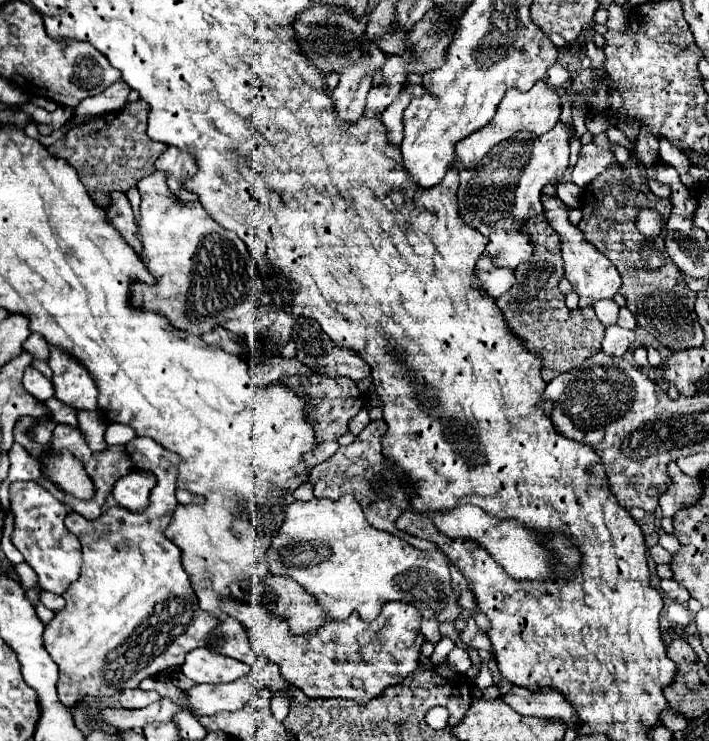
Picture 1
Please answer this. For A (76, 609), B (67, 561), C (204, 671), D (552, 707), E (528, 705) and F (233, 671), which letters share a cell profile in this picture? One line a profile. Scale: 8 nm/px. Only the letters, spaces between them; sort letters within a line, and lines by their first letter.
A
B
C F
D E

